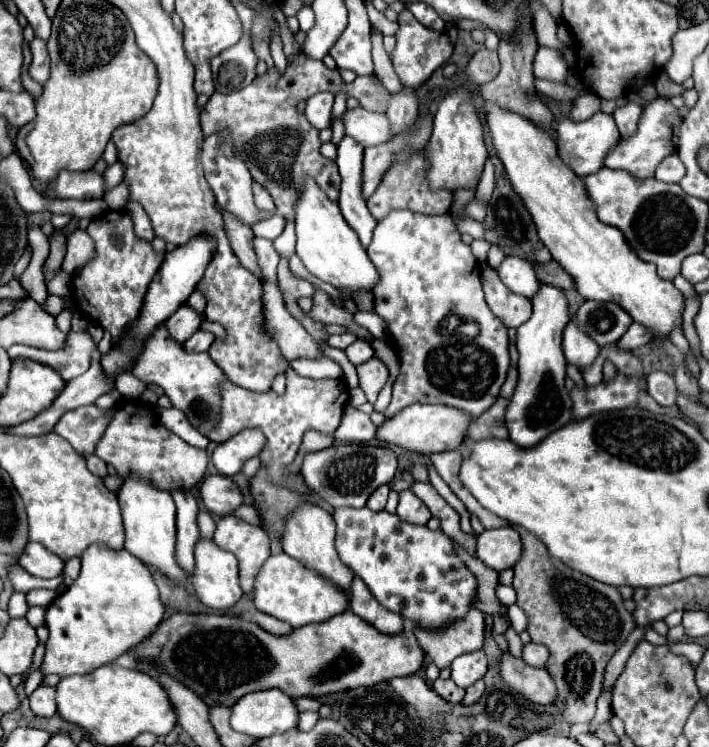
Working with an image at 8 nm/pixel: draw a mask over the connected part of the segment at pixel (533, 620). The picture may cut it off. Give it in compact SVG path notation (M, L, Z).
M520 526L514 528L520 532L524 544L522 558L514 566L514 590L520 594L520 602L516 604L520 604L528 616L532 642L550 648L546 668L558 686L556 706L562 710L564 720L570 726L590 722L602 692L604 668L636 628L634 616L624 608L624 598L618 588L596 582L578 570L568 570L568 566L552 558L548 550L544 550L544 544L536 542L528 530L520 530Z

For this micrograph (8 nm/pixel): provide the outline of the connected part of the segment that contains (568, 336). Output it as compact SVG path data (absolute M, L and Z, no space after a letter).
M572 316L562 332L562 350L568 362L582 368L596 358L600 346L596 346L596 342L592 342L592 338L588 338L580 326L576 326L576 316Z

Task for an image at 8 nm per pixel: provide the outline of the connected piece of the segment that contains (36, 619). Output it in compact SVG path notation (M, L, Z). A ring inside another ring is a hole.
M32 606L30 610L28 610L28 614L26 614L26 620L36 628L36 626L40 626L40 624L44 624L44 608L40 608L40 606Z

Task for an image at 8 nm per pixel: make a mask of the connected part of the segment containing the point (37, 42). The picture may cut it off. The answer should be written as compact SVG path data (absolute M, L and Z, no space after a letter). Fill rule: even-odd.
M34 38L30 44L32 50L32 64L30 64L30 76L38 80L38 84L44 84L46 78L50 78L50 58L46 50L46 42L40 38Z

